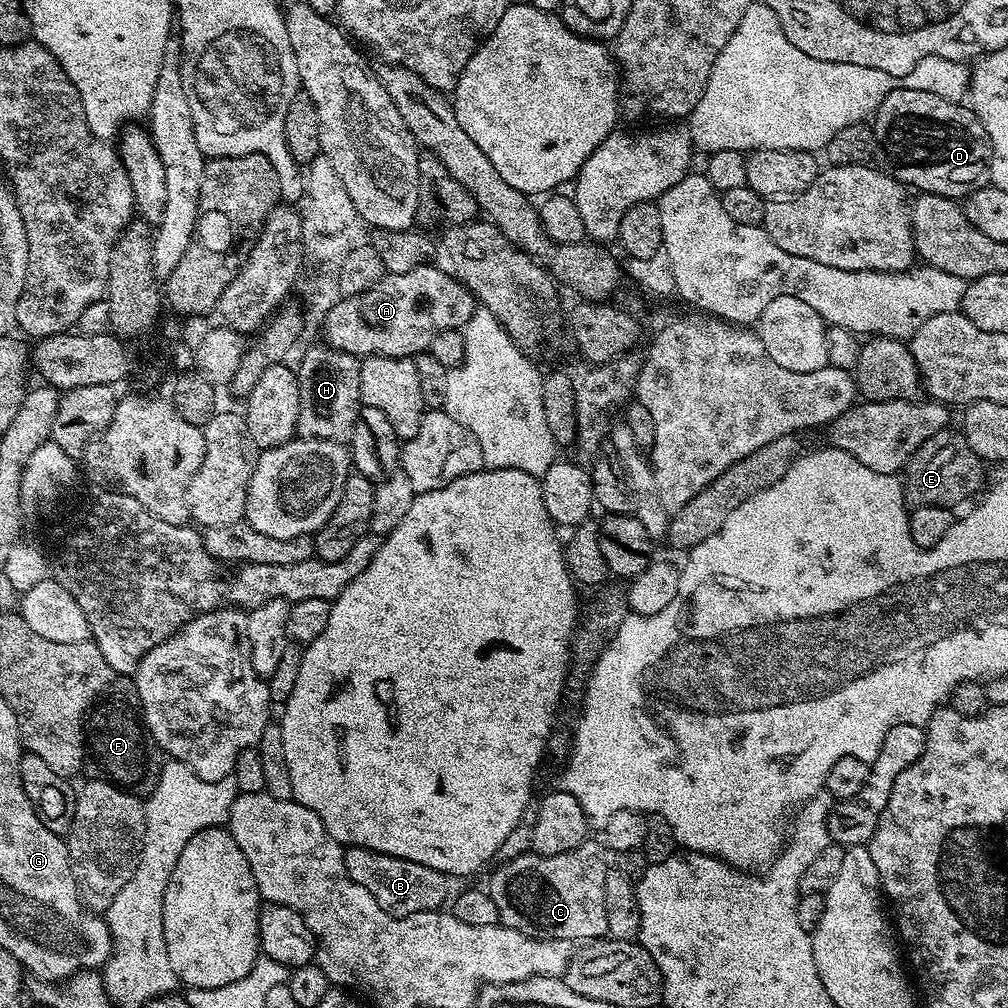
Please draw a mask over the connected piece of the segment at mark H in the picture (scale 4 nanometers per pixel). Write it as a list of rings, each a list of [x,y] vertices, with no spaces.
[[[319,342],[304,352],[300,360],[299,435],[318,440],[351,441],[354,422],[361,410],[360,360],[337,348]]]

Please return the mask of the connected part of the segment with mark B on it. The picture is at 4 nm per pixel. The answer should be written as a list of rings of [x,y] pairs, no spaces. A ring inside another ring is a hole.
[[[344,848],[346,874],[362,886],[392,916],[409,916],[423,912],[435,912],[449,903],[449,877],[438,870],[430,870],[430,866],[422,866],[422,862],[410,862],[406,858],[394,858],[390,854],[382,854],[365,848]]]

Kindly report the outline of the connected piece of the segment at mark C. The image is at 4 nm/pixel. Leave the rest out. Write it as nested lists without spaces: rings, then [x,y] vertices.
[[[589,838],[580,843],[574,850],[566,850],[566,854],[554,854],[553,856],[539,856],[538,853],[529,851],[522,854],[513,861],[507,861],[505,864],[496,868],[497,872],[489,878],[486,883],[488,896],[498,906],[500,923],[505,928],[513,928],[530,938],[546,939],[570,939],[575,942],[587,942],[589,940],[599,940],[608,936],[608,927],[606,926],[606,874],[610,871],[610,856],[603,843],[599,839]]]

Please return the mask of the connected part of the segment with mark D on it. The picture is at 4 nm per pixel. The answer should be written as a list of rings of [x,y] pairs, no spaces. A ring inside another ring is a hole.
[[[896,88],[876,108],[871,121],[876,136],[876,156],[883,171],[917,193],[963,198],[974,190],[989,187],[992,179],[992,139],[971,107],[963,103],[926,94],[926,90]]]

